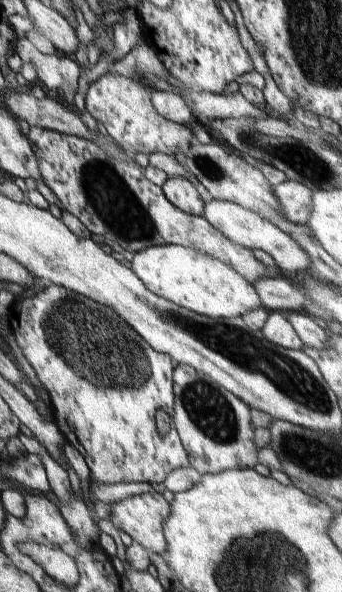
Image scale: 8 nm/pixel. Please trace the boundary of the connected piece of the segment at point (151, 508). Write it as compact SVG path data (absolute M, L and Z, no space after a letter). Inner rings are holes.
M135 493L107 503L107 509L107 521L113 525L115 531L129 535L131 541L141 545L141 549L149 553L165 553L159 525L167 513L167 503L159 493Z

